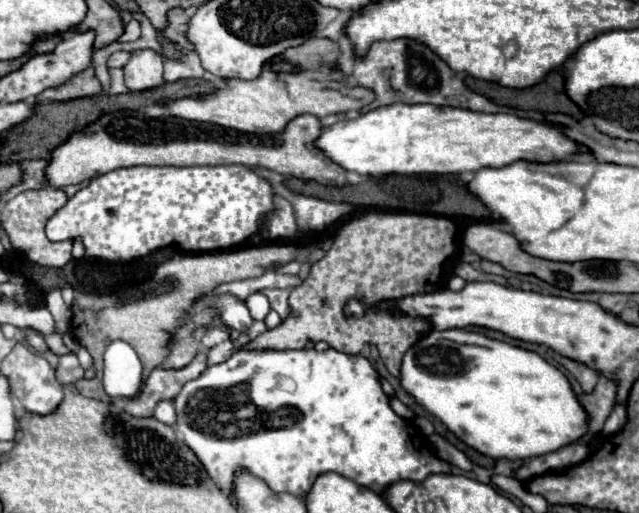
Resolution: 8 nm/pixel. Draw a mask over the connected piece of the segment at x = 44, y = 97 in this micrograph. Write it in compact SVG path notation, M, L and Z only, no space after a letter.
M88 66L84 72L78 72L76 76L72 76L72 80L66 80L62 86L56 88L46 88L40 96L36 96L36 102L54 102L54 100L74 100L74 98L82 98L82 96L94 96L100 94L100 82L94 76L94 68Z

